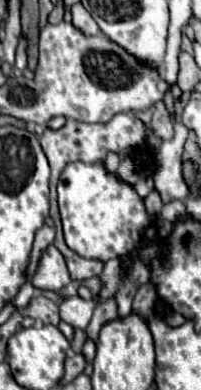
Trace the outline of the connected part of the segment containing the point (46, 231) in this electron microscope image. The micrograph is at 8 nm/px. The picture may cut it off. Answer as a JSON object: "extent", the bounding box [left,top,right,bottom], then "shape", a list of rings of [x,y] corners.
{"extent":[29,217,55,275],"shape":[[[47,217],[43,227],[37,231],[35,235],[35,243],[33,243],[33,253],[31,253],[31,265],[29,265],[29,275],[35,273],[35,267],[37,267],[37,261],[39,261],[39,255],[41,251],[45,251],[55,239],[55,227],[53,227],[53,219]]]}

